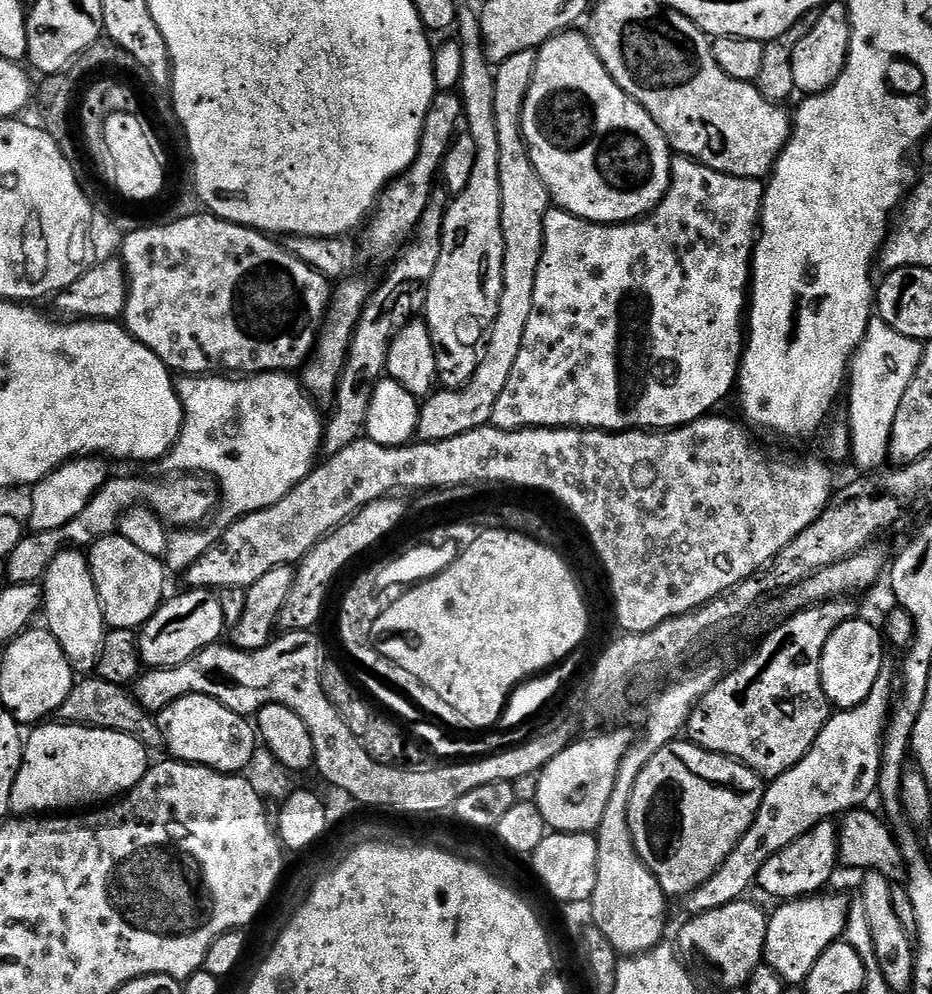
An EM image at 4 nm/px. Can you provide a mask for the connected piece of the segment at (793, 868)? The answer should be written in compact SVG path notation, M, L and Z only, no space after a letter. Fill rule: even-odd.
M831 819L823 820L818 826L811 828L802 838L790 842L782 850L778 850L758 870L755 887L761 888L768 896L773 896L776 902L803 900L805 896L814 896L825 891L824 888L832 880L832 875L838 869L840 842L838 828Z

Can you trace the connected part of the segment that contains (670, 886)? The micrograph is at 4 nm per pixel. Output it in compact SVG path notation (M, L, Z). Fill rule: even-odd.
M684 738L667 744L654 754L654 758L650 758L650 762L646 762L642 774L638 774L638 782L634 782L628 821L636 853L656 875L658 886L662 886L665 896L686 898L722 867L746 830L750 830L755 822L765 787L760 775L751 772L746 765L717 752L708 752Z

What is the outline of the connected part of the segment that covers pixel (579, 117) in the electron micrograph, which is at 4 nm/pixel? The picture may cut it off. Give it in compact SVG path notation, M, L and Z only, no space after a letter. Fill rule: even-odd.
M569 30L551 36L536 52L533 77L530 78L530 88L526 90L524 109L520 115L520 129L524 135L530 158L534 162L534 170L538 170L542 182L548 187L549 197L554 201L555 207L574 214L580 220L589 220L591 224L627 224L647 216L662 202L662 198L670 186L674 153L667 138L662 134L658 122L654 122L654 118L650 118L650 114L646 114L643 106L634 102L634 98L625 94L618 86L618 82L614 82L614 78L610 78L606 66L602 66L602 62L587 35L583 31L576 31L580 30Z

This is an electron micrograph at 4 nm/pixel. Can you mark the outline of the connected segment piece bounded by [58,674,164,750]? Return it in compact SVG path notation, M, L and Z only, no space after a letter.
M95 674L77 679L73 683L70 694L66 694L66 702L62 702L58 720L61 724L77 724L83 728L114 730L118 734L130 734L138 738L138 742L142 742L149 750L164 748L164 739L156 716L141 707L125 685L106 682Z

